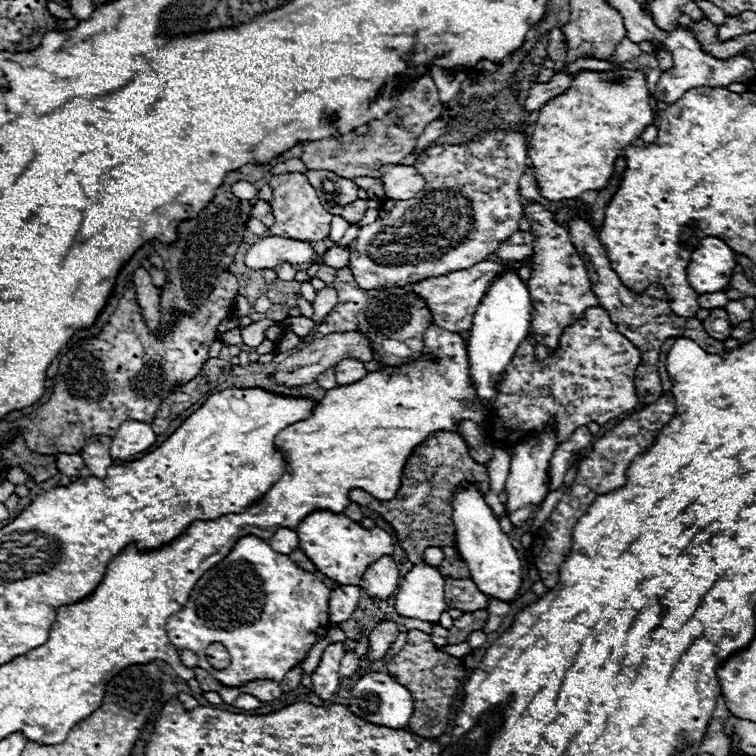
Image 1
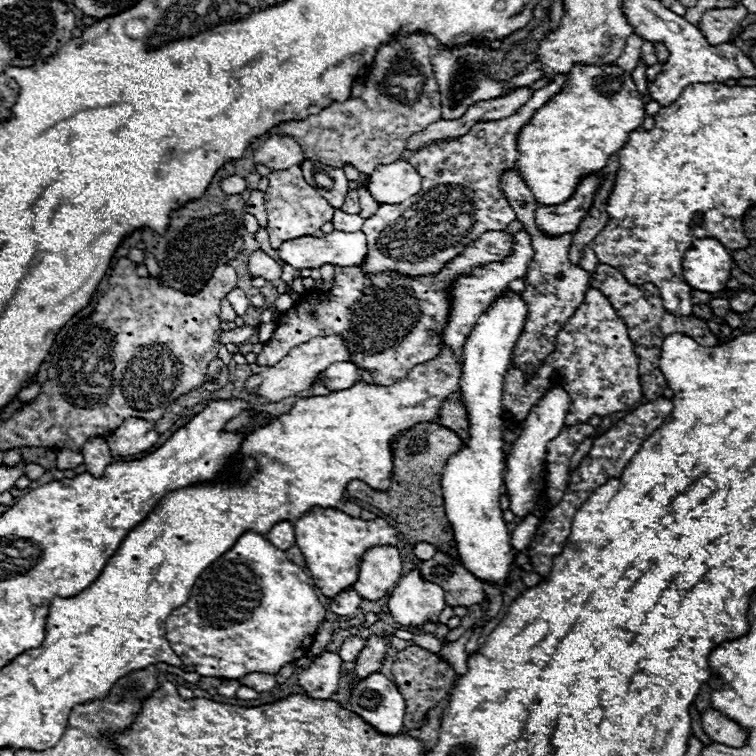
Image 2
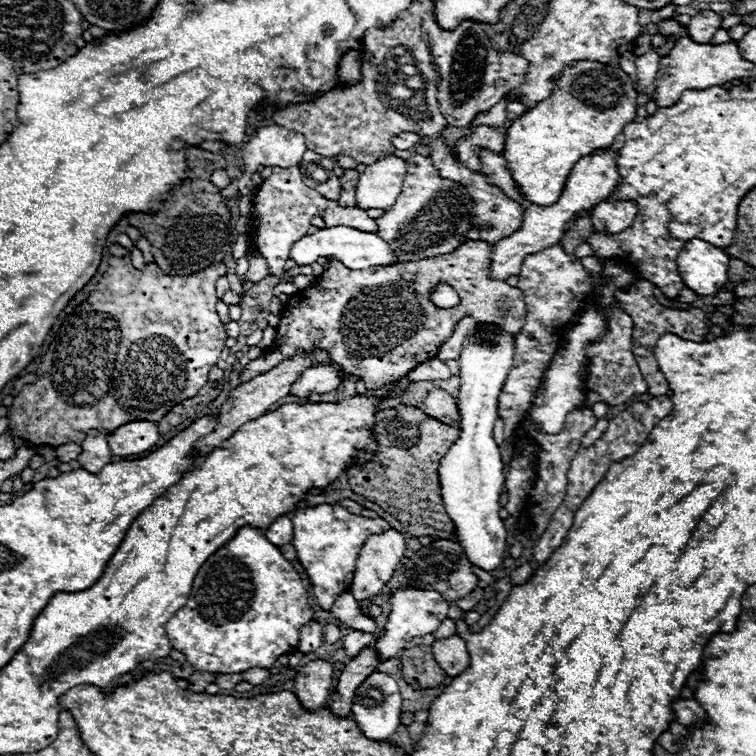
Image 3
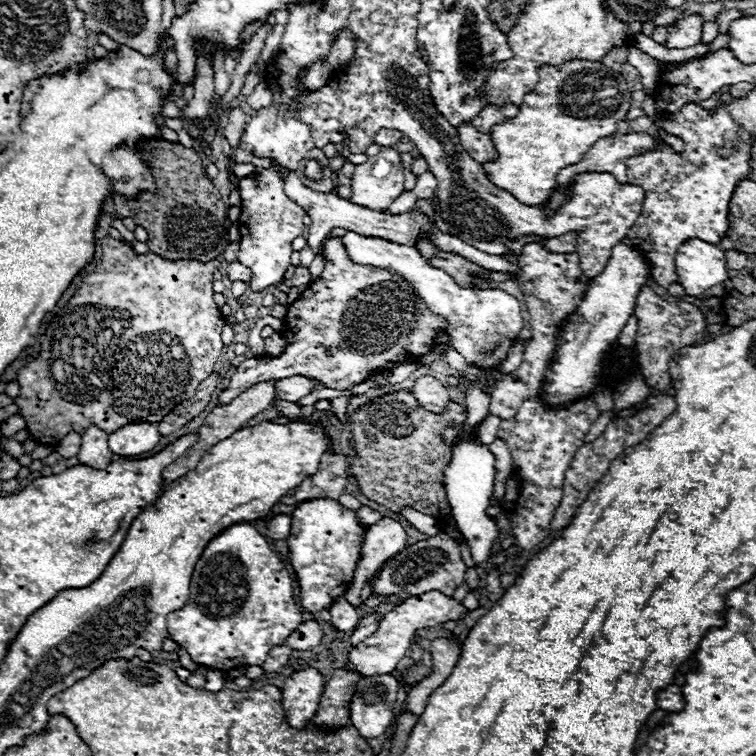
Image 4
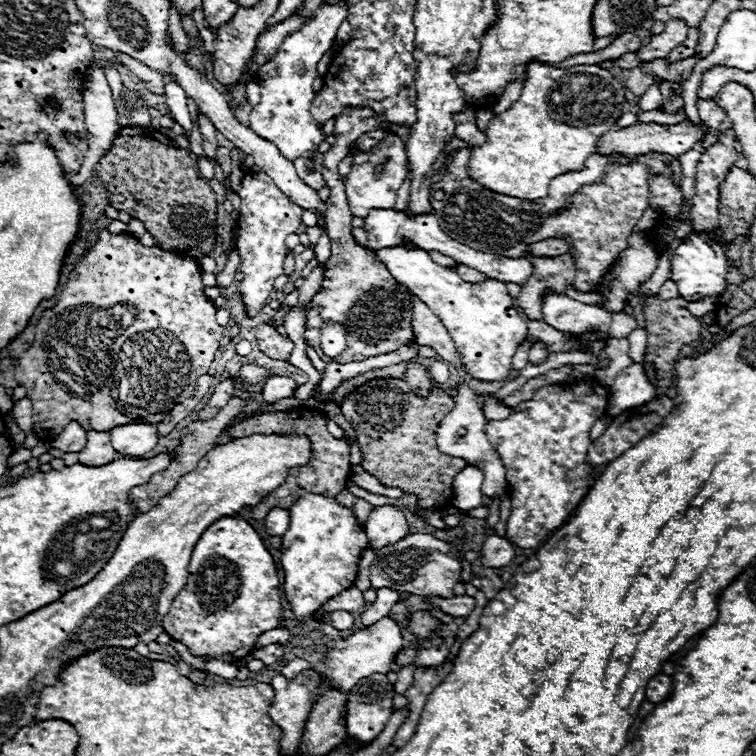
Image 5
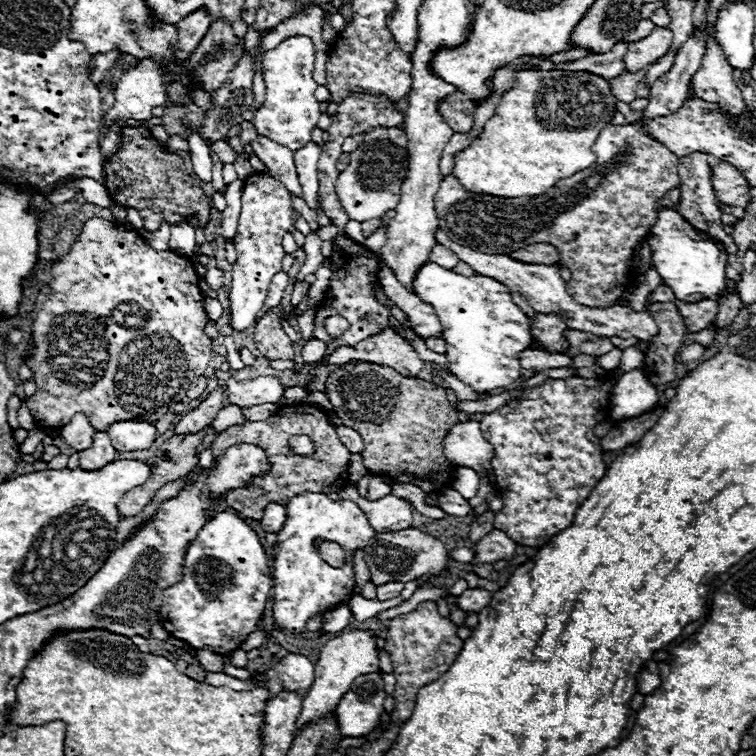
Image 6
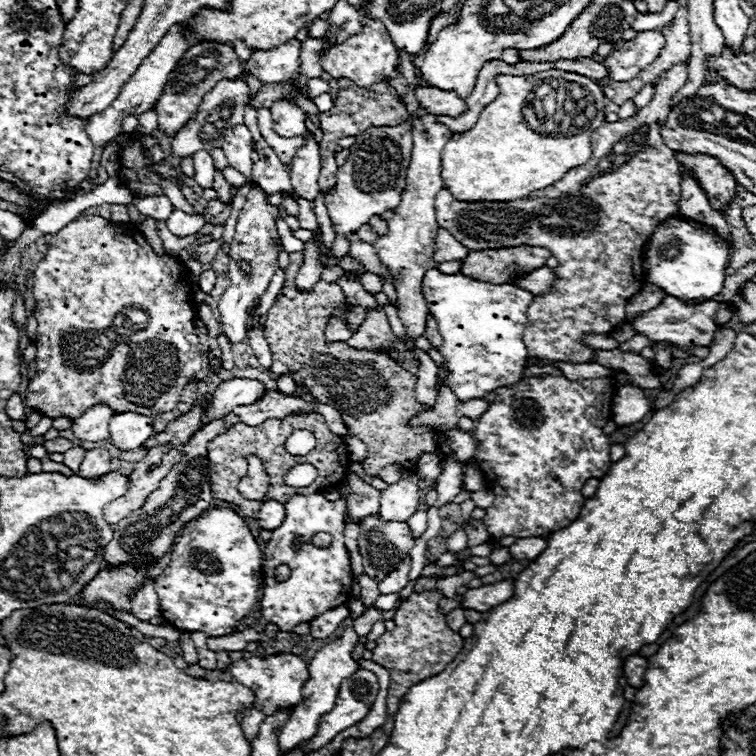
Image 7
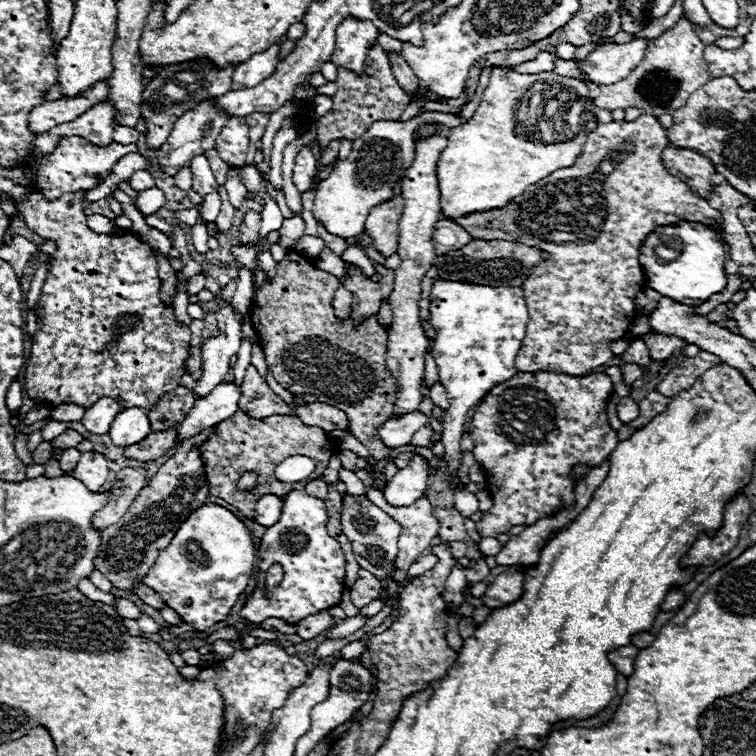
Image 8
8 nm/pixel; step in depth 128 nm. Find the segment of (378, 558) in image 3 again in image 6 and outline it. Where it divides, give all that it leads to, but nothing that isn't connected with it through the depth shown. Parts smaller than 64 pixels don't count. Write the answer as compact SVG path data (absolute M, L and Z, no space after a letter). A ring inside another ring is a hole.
M353 483L348 484L339 492L341 499L352 500L360 508L364 508L364 514L368 516L368 524L376 532L398 532L404 528L410 528L412 524L412 512L414 508L396 496L384 496L376 502L364 500Z

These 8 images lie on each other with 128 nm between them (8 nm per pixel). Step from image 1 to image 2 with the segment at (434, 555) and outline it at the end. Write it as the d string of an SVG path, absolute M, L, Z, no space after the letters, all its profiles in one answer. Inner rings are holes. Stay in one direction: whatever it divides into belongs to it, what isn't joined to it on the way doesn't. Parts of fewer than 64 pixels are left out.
M420 542L414 546L414 554L420 561L426 561L435 555L437 548L427 542Z

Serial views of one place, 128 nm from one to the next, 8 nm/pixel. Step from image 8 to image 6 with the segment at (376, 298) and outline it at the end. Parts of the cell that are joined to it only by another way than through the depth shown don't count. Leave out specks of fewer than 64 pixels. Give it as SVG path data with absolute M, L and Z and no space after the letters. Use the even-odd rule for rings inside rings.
M384 330L378 336L370 336L352 348L342 346L334 354L322 360L326 360L328 364L348 364L352 360L386 364L392 366L402 376L410 378L416 378L418 372L424 368L424 362L408 346L408 342L402 336L394 334L392 330Z

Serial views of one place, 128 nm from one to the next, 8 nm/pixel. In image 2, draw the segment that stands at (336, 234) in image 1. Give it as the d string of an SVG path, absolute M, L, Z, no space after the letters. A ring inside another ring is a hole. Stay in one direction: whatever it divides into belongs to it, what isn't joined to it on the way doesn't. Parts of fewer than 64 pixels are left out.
M336 208L334 218L332 218L332 224L334 224L334 230L340 230L340 232L356 232L356 230L362 228L364 218L346 214L346 212L342 212L342 210Z

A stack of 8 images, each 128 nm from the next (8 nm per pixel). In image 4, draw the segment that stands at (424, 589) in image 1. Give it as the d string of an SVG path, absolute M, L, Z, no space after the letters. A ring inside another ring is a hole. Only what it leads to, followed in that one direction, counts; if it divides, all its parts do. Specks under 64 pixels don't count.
M436 590L418 594L418 596L410 596L398 608L394 608L380 620L380 626L372 636L368 636L358 648L350 650L348 666L356 668L362 676L390 674L392 670L396 670L398 662L404 658L410 640L416 636L416 632L420 628L432 628L432 626L440 626L448 620L460 620L460 616L464 612L466 612L466 608L462 604L458 604L454 598L448 598Z

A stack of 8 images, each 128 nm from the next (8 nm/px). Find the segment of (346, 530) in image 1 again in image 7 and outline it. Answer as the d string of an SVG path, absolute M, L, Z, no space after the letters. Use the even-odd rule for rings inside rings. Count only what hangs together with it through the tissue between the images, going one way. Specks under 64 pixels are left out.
M296 494L286 502L286 518L280 528L272 530L272 538L264 550L264 594L262 616L274 622L280 630L292 632L294 626L310 622L326 610L342 606L350 600L352 566L348 550L344 546L344 528L348 518L346 500L326 500L322 494ZM318 532L332 536L332 548L322 550L310 544L310 538ZM286 564L292 574L288 580L276 580L276 568Z

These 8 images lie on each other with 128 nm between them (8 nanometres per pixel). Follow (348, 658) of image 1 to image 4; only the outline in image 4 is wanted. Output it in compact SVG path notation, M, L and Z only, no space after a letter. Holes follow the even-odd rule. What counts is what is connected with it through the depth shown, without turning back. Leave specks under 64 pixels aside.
M376 612L364 616L364 618L360 620L358 628L356 628L356 630L352 632L352 636L350 636L350 644L352 644L352 648L358 646L366 636L372 636L372 634L378 630L378 622L380 622L380 618L378 618Z

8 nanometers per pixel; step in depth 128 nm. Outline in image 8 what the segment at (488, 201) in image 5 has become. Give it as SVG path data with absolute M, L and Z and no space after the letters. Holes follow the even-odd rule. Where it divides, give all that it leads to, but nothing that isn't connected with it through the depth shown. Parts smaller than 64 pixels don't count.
M642 114L638 120L634 120L634 122L626 122L626 120L620 120L620 122L608 122L608 124L598 124L598 128L596 130L592 130L590 134L588 134L588 140L586 140L586 144L584 144L584 154L576 160L576 164L572 166L572 168L560 168L560 170L556 170L556 172L552 172L550 176L546 176L544 180L540 180L540 182L536 182L534 186L528 186L526 188L526 192L524 194L520 194L520 196L516 196L516 200L512 200L512 202L508 202L504 208L494 208L494 210L488 210L488 212L474 212L474 214L468 214L468 216L460 216L460 220L452 220L454 224L458 224L460 228L464 228L468 234L470 234L470 238L474 238L474 240L510 240L510 242L522 242L522 244L526 244L526 246L536 246L536 248L540 248L540 250L544 250L544 252L548 252L550 254L550 258L547 260L542 260L537 266L530 269L530 276L528 271L528 276L524 281L524 296L526 296L526 300L528 300L528 310L530 310L530 320L528 320L528 328L526 328L526 336L524 336L524 340L522 340L522 348L520 348L520 352L518 352L518 356L516 356L516 368L520 370L520 372L536 372L536 370L544 370L544 372L556 372L556 374L572 374L572 376L582 376L582 374L586 374L586 372L590 372L590 370L594 370L596 366L604 366L606 362L610 362L612 358L614 358L614 354L610 352L610 348L608 348L608 342L610 340L620 340L624 334L626 334L626 330L628 330L628 326L632 324L632 320L636 318L636 306L634 306L634 298L636 298L636 294L638 292L642 292L644 290L644 274L642 274L642 268L640 268L640 262L638 262L638 256L640 256L640 244L644 242L644 238L656 228L656 226L660 226L660 224L678 224L678 222L682 222L682 220L696 220L696 222L702 222L702 224L708 224L708 226L712 226L712 228L716 228L716 230L722 230L716 222L714 222L714 218L720 218L722 214L718 212L718 210L714 210L714 208L710 208L710 204L706 202L706 200L702 200L702 198L698 198L680 178L676 178L676 176L672 176L672 174L668 174L668 170L664 168L664 164L662 164L662 150L668 146L668 140L666 140L666 132L664 132L664 128L662 128L662 124L660 124L660 120L656 118L656 116L648 116L648 114Z

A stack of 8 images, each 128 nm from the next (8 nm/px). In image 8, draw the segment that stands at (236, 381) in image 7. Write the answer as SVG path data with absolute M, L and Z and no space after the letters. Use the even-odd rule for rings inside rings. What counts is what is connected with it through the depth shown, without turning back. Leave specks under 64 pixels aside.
M222 382L208 396L196 398L194 408L178 426L178 440L182 442L202 432L204 428L220 424L220 420L226 420L228 416L232 416L236 412L236 404L240 396L242 396L240 386L236 386L234 382Z

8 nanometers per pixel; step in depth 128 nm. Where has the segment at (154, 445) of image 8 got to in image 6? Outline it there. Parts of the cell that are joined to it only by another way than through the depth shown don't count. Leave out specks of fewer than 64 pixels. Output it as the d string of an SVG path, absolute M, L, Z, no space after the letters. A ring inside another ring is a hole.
M218 386L216 390L212 390L212 394L194 410L190 410L178 424L176 424L176 434L194 434L198 430L202 430L204 426L212 424L212 420L216 418L216 414L220 412L222 404L226 400L226 388Z

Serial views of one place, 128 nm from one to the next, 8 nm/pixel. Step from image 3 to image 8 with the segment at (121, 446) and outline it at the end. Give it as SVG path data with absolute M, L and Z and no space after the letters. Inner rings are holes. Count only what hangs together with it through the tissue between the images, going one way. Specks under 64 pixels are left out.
M126 408L116 414L112 426L110 426L110 438L116 446L126 448L128 444L138 444L152 432L150 420L144 410L140 408Z

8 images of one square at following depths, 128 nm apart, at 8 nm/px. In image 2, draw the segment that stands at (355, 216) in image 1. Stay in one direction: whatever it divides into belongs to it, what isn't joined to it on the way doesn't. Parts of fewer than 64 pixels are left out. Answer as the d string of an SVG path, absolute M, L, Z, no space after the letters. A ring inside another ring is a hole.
M352 190L348 196L346 196L346 202L342 204L340 208L342 212L346 214L360 214L360 202L358 202L358 190Z

